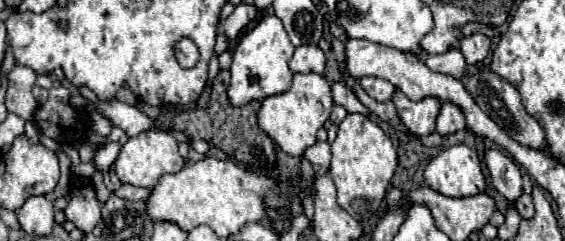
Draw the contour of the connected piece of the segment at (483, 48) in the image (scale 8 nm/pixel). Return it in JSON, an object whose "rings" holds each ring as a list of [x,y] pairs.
{"rings":[[[470,35],[460,41],[460,51],[464,53],[468,65],[476,65],[488,57],[490,45],[492,41],[486,35]]]}

